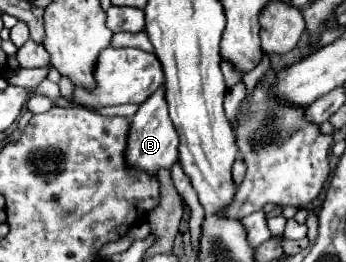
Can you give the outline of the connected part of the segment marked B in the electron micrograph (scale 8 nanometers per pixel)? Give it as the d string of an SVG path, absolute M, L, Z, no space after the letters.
M161 87L139 107L137 115L131 121L129 135L127 135L125 163L135 171L155 177L159 169L171 169L171 165L177 161L177 145L179 145L179 137L175 135L175 127L167 115L167 103Z

